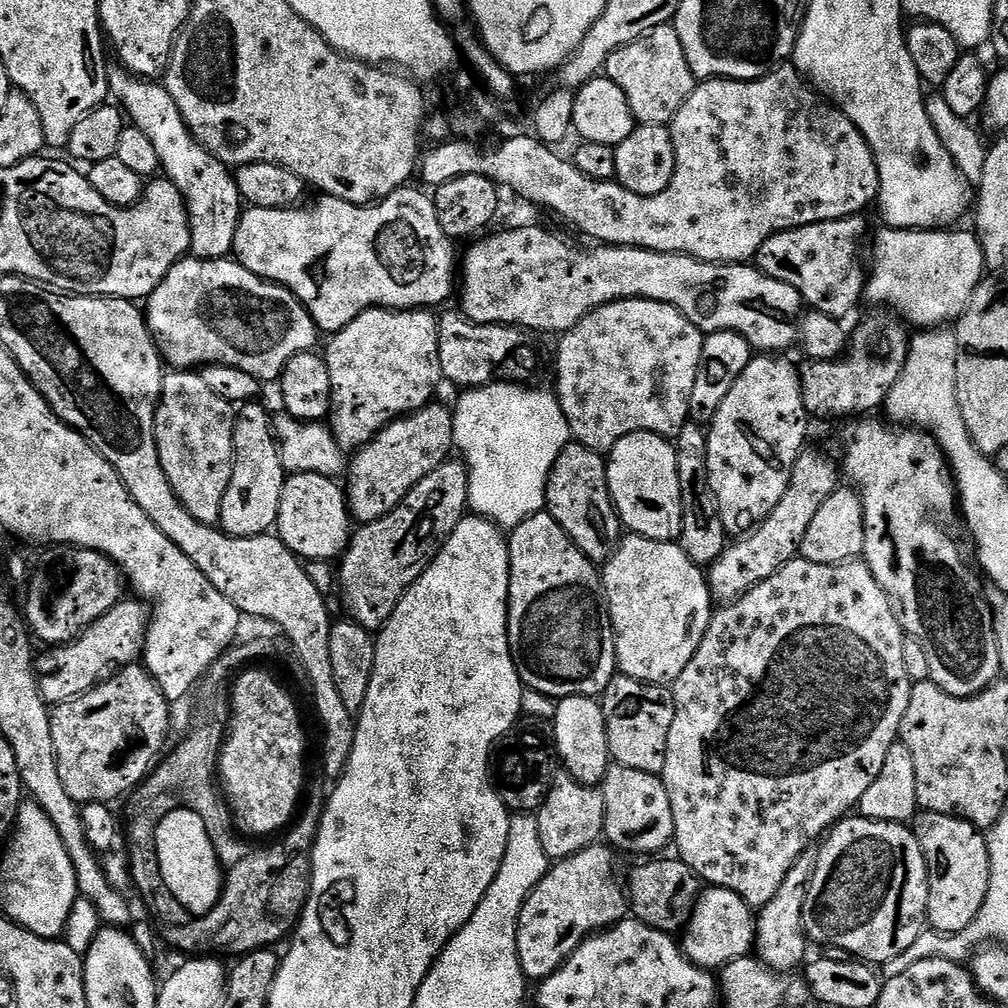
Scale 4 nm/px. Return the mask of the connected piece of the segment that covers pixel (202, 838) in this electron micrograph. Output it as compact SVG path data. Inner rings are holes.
M179 808L161 818L156 827L156 857L161 866L162 882L166 882L170 893L193 917L205 916L220 900L226 876L198 814Z

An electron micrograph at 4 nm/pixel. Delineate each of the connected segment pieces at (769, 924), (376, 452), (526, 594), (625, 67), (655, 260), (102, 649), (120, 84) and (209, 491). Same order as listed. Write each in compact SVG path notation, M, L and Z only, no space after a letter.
M803 852L794 862L790 874L786 874L786 882L778 886L778 894L764 908L759 909L756 916L756 942L754 952L758 959L775 972L794 972L805 963L804 955L810 949L810 941L804 932L804 903L812 875L816 869L816 852Z
M433 402L386 425L369 444L351 457L346 468L346 499L351 519L357 525L369 524L394 510L430 470L454 452L453 409Z
M547 510L534 513L530 518L523 520L516 528L511 529L507 541L508 553L510 554L508 641L510 642L510 650L514 658L514 666L520 675L520 681L524 684L525 689L533 692L541 692L553 698L567 696L603 697L604 692L610 686L610 682L617 676L618 669L616 667L616 635L612 629L612 620L608 616L606 601L603 597L604 581L602 579L601 569L593 564L591 560L588 560L586 554L582 554L582 550L578 550L578 546L574 546L574 542L566 534L566 530L562 530L562 526L558 526L558 522Z
M671 23L660 24L636 40L630 41L626 46L614 50L614 54L610 54L610 58L604 64L604 72L608 79L614 82L614 86L619 86L622 94L626 94L626 102L630 102L630 110L640 124L671 125L672 119L688 101L698 83L696 75L690 70L690 62L686 62L686 50L682 50L682 38L678 38Z
M508 228L505 232L487 236L467 245L468 253L465 256L463 253L462 267L458 272L458 308L475 324L506 324L532 334L563 334L603 304L615 300L653 300L674 306L705 334L742 334L742 338L746 338L746 342L750 342L753 350L760 354L784 354L791 344L797 343L802 315L798 290L786 286L786 282L778 282L778 278L770 278L751 263L711 264L682 254L619 246L596 246L593 252L583 252L578 245L544 228Z
M125 598L118 601L113 608L106 610L98 622L94 622L76 640L51 649L52 661L48 672L39 677L40 693L44 701L55 706L70 702L86 694L96 684L108 680L121 668L137 663L144 651L144 639L148 633L150 608L139 598Z
M112 66L108 69L108 90L111 99L122 109L125 117L130 121L131 127L142 130L146 138L150 138L150 143L154 145L154 151L158 154L163 175L178 190L184 199L184 205L188 211L188 221L190 222L190 249L191 255L197 256L200 260L222 260L232 252L234 246L234 234L238 228L240 214L242 211L242 201L240 191L236 185L233 173L229 165L224 164L218 158L209 154L194 137L186 126L182 114L176 106L174 100L170 98L167 88L163 83L152 78L136 76L123 66Z
M168 370L165 371L160 404L156 407L154 418L154 438L158 446L158 458L162 462L162 470L166 470L166 482L174 490L178 502L198 518L203 524L219 525L222 514L222 494L226 494L226 486L230 486L232 459L234 458L234 426L236 412L226 398L218 398L202 382L199 371Z

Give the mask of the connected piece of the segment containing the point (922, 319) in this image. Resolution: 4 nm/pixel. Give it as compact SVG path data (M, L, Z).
M887 226L881 227L881 229L881 232L876 236L876 241L872 244L872 269L869 267L866 272L866 283L864 285L863 293L866 300L869 300L872 304L876 304L872 306L883 306L885 309L891 310L904 321L905 325L913 326L912 324L917 324L915 327L920 330L948 326L959 320L960 316L966 310L966 306L970 302L974 290L986 276L984 251L982 250L980 239L976 236L975 231L968 230L968 232L956 232L960 230L917 230L914 228L890 228Z

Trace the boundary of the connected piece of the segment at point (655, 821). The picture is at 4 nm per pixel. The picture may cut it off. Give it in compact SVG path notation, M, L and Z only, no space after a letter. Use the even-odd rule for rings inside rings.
M609 763L602 781L604 793L604 835L613 849L621 848L624 852L637 852L640 858L648 858L660 854L664 847L671 845L674 840L674 810L670 810L670 798L666 794L663 779L657 773L646 770L630 770L630 766Z

